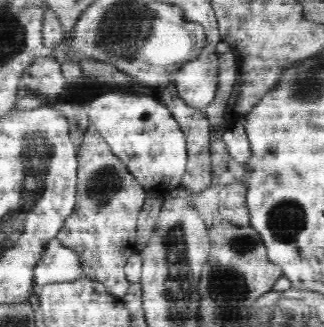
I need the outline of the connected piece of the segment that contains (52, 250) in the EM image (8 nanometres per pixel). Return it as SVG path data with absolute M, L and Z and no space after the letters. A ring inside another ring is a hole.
M53 238L46 242L41 257L33 265L32 283L38 288L49 282L73 281L82 275L77 256Z

